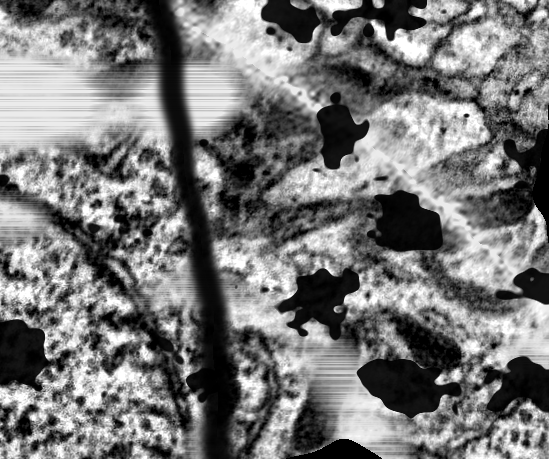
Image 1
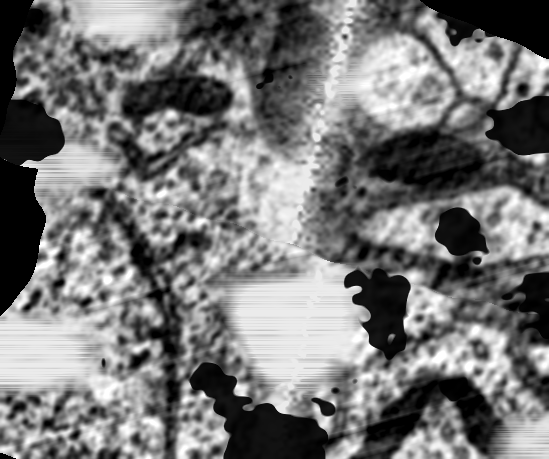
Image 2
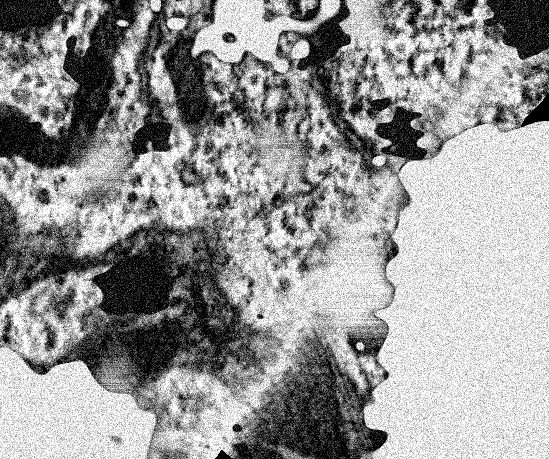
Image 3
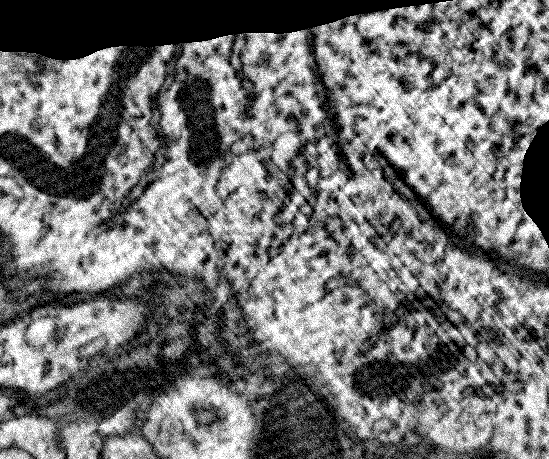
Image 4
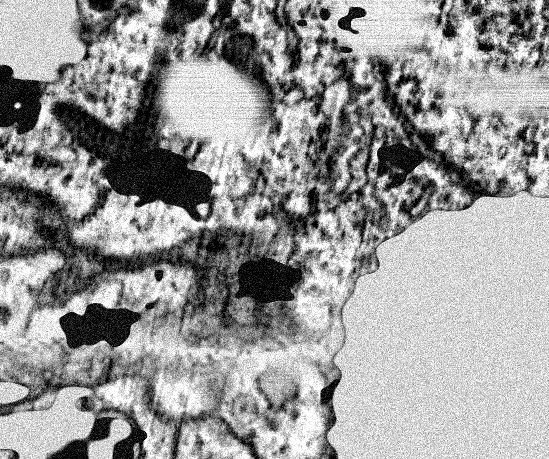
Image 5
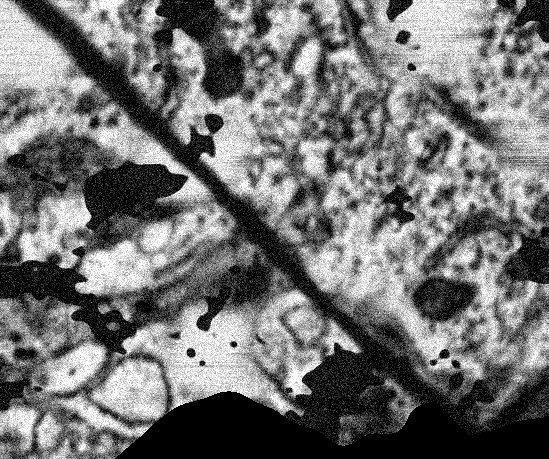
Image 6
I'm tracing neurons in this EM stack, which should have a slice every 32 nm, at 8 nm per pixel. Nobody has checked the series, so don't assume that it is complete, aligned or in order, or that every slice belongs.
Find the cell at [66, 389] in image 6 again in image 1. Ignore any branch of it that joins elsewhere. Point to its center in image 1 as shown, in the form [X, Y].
[471, 49]

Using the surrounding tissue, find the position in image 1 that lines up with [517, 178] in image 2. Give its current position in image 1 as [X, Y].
[410, 83]

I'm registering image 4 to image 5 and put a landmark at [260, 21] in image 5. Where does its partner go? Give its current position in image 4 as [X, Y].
[214, 68]

